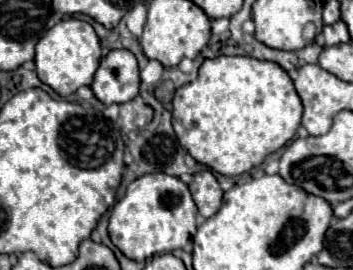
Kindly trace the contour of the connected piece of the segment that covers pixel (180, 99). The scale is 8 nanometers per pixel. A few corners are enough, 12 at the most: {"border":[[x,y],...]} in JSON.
{"border":[[205,60],[173,96],[179,144],[223,176],[285,146],[303,106],[289,74]]}

